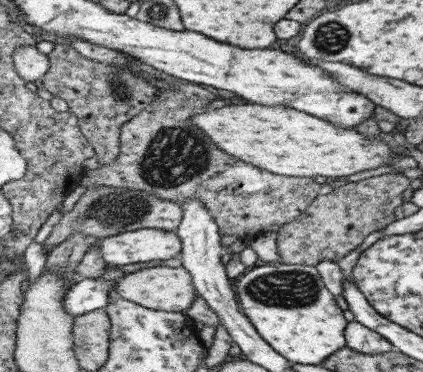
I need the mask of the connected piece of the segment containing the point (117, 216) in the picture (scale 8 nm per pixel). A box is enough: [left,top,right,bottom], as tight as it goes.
[41,186,180,252]

